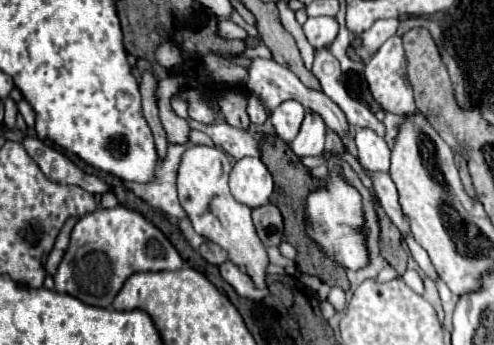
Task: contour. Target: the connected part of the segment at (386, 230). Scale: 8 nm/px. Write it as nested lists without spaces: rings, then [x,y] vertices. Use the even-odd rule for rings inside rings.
[[[381,207],[377,211],[379,211],[379,223],[381,223],[381,255],[397,269],[399,275],[403,275],[407,269],[409,255],[401,247],[401,233],[385,215],[385,211],[381,211]]]

